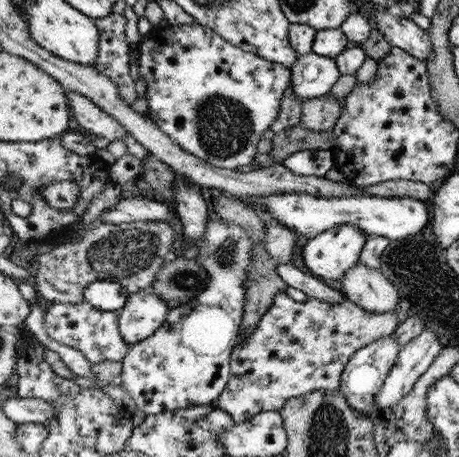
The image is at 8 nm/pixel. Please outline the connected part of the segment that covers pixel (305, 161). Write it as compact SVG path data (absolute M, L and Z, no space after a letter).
M302 150L282 161L291 172L306 177L324 177L335 164L331 150Z

